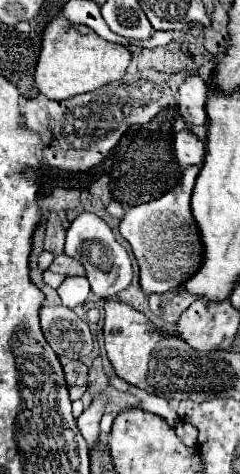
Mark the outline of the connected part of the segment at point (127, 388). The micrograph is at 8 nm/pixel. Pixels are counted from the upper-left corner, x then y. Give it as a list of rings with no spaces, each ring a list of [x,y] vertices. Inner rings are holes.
[[[115,375],[109,377],[109,381],[111,381],[111,385],[113,385],[115,389],[137,397],[137,399],[141,401],[139,407],[141,407],[143,411],[151,411],[151,413],[159,415],[169,427],[177,427],[177,413],[175,413],[175,409],[171,409],[171,405],[169,405],[165,399],[161,399],[161,397],[157,397],[157,395],[149,395],[149,393],[137,389],[137,387],[129,385],[129,383],[123,383],[123,381],[117,379]]]

